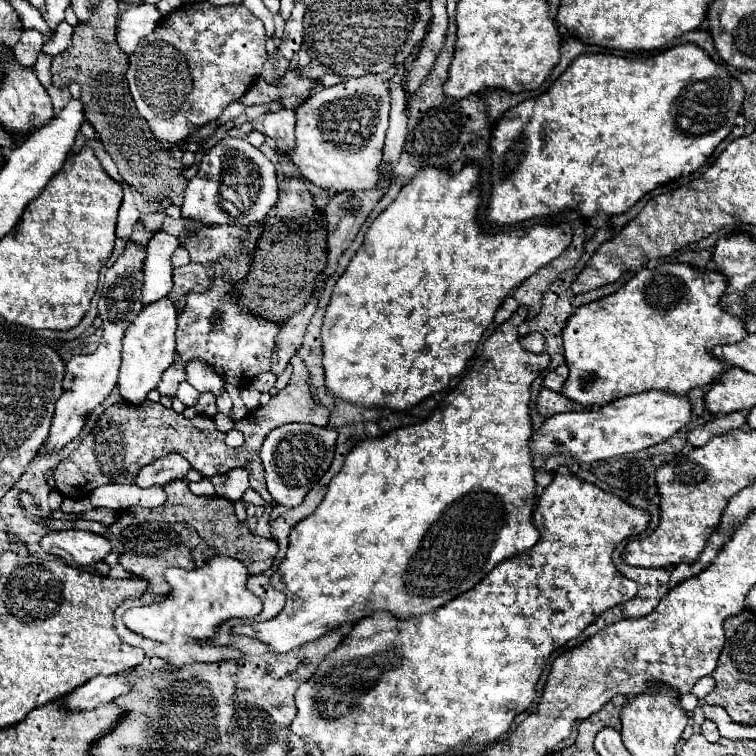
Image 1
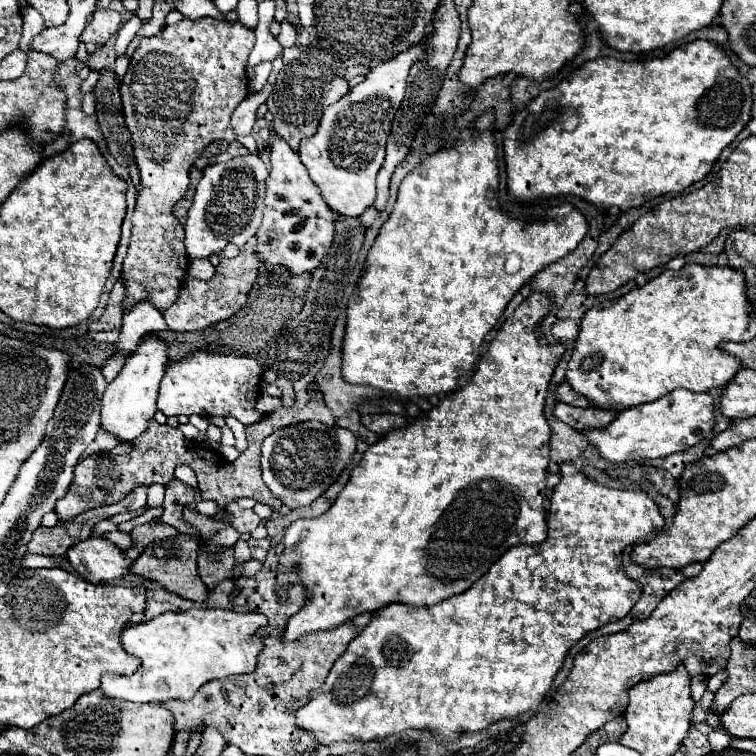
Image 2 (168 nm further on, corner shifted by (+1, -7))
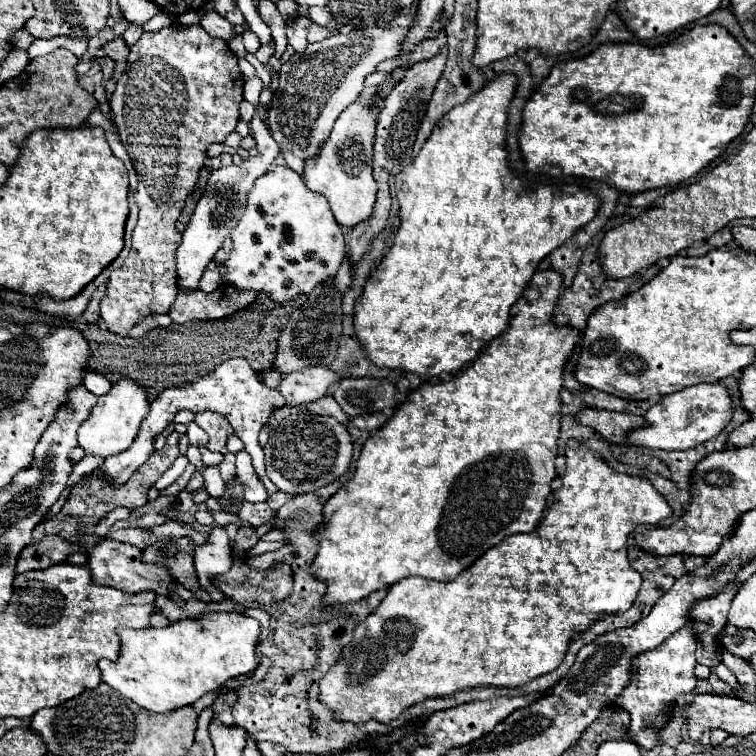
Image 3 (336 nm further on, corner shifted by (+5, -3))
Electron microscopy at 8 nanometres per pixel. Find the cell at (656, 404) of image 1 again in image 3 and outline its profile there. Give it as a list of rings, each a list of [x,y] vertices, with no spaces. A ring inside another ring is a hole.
[[[699,383],[663,397],[645,413],[645,419],[651,425],[635,429],[635,433],[629,435],[631,445],[641,445],[647,449],[685,451],[717,437],[727,427],[727,423],[733,419],[733,399],[729,395],[729,389],[721,383]]]

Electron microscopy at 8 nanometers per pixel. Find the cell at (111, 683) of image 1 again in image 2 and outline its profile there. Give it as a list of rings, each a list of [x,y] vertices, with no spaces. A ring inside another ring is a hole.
[[[195,607],[179,613],[167,611],[149,621],[127,625],[121,635],[123,647],[127,653],[141,659],[141,667],[131,677],[105,673],[101,677],[101,691],[109,699],[131,703],[191,699],[191,695],[195,695],[195,691],[207,681],[235,673],[251,673],[255,669],[263,643],[253,641],[251,635],[265,623],[267,617],[259,613]]]

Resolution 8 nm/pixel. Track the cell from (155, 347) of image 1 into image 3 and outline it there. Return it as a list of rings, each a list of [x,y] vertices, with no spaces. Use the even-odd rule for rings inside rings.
[[[121,379],[117,381],[109,393],[101,395],[97,399],[97,405],[93,407],[91,415],[87,421],[81,423],[79,433],[77,433],[77,443],[85,451],[85,455],[95,455],[95,457],[109,457],[125,451],[135,435],[139,433],[139,423],[149,411],[149,401],[145,391],[137,385],[131,383],[131,379]]]

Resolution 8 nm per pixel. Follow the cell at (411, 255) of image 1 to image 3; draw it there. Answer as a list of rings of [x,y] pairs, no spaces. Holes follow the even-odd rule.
[[[503,73],[503,75],[495,75],[481,91],[477,91],[475,95],[471,95],[465,103],[455,105],[451,111],[447,111],[443,115],[443,119],[437,121],[437,125],[433,127],[429,139],[425,141],[425,145],[421,147],[421,151],[417,153],[417,157],[397,175],[395,179],[395,189],[397,189],[397,199],[399,199],[399,219],[401,225],[397,229],[395,241],[391,245],[391,249],[387,251],[387,255],[383,257],[381,265],[371,273],[369,281],[365,283],[365,291],[359,297],[357,305],[355,305],[355,333],[359,337],[359,341],[363,343],[367,355],[371,357],[371,363],[379,365],[379,367],[389,367],[389,369],[397,369],[397,371],[407,371],[407,373],[417,373],[421,379],[429,381],[429,379],[437,379],[443,373],[451,373],[461,369],[463,365],[467,365],[469,361],[473,361],[479,351],[495,337],[503,335],[509,327],[509,311],[511,305],[521,297],[523,289],[527,287],[527,283],[531,281],[535,269],[539,267],[539,263],[559,245],[563,245],[577,229],[581,229],[585,223],[589,223],[599,205],[601,199],[595,191],[583,189],[579,185],[539,185],[539,189],[525,189],[523,179],[511,171],[507,157],[507,113],[509,113],[509,103],[515,97],[519,79],[515,75]]]

